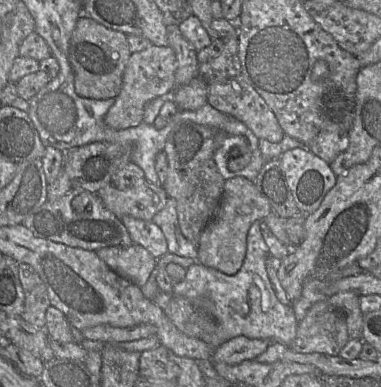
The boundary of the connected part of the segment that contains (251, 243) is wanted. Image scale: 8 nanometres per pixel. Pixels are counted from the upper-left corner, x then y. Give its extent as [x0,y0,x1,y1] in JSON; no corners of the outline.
[174,221,298,349]

